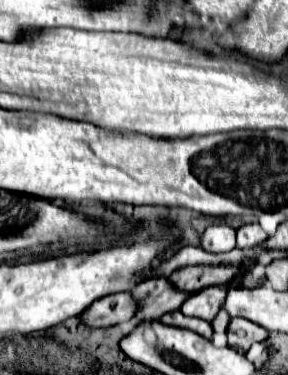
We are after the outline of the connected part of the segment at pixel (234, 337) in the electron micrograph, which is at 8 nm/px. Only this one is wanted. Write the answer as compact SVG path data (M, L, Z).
M233 318L227 330L229 336L229 346L231 348L247 348L255 342L263 342L269 338L269 330L265 330L263 326L257 326L255 322L249 322L245 318Z

